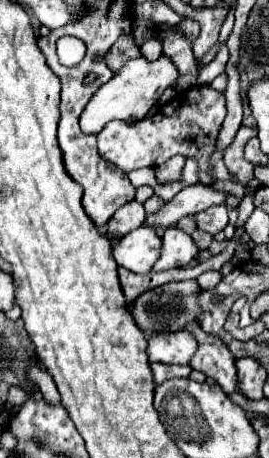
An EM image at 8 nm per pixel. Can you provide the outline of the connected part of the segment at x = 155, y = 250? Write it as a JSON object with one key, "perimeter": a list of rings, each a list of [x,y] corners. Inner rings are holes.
{"perimeter":[[[150,227],[134,229],[112,245],[112,259],[132,273],[148,273],[160,255],[160,237]]]}

